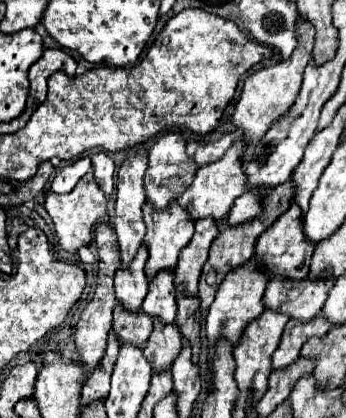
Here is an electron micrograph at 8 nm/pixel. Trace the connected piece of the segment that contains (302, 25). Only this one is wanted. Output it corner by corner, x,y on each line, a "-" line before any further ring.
297,18
295,22
295,28
297,28
297,48
293,50
291,58
283,60
283,62
277,62
275,66
271,68
263,68
263,70
257,70
253,72
245,84
243,84
243,92
241,92
241,98
239,98
239,104
235,108
235,114
233,114
233,122
237,128
243,130
243,136
255,146
257,142
261,142
261,138
265,136
265,132
269,130
269,126
281,118
295,102
299,90
301,90
301,82
303,82
303,70
307,66
307,62
311,60
311,52
313,52
313,40
315,40
315,28
303,20
303,18

